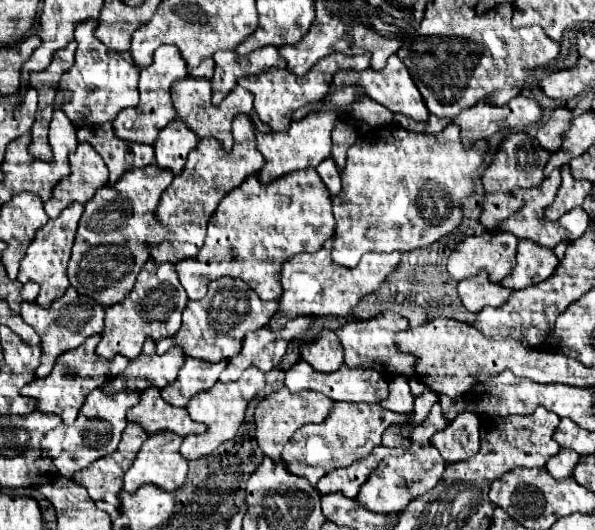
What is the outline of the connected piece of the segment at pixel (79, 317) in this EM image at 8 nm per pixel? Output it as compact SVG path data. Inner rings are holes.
M24 302L22 304L22 318L26 324L30 324L38 336L40 336L40 348L42 348L42 360L38 364L38 368L34 370L36 378L46 378L56 362L56 358L72 348L78 348L86 338L90 338L92 334L102 334L102 318L104 318L104 306L94 306L88 304L76 304L76 306L68 306L68 308L58 308L60 318L42 318L42 308L36 302Z

